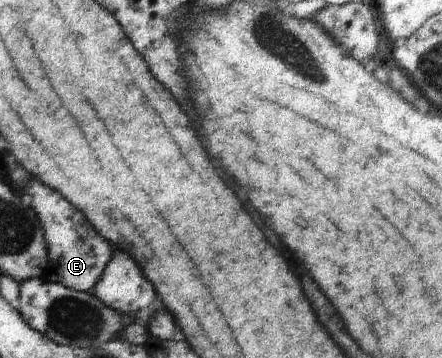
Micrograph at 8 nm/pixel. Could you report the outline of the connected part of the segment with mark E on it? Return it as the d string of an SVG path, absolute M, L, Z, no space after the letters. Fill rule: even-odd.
M31 177L25 187L17 188L17 191L31 197L29 207L36 213L43 230L48 261L43 277L76 292L89 293L112 256L112 245L91 229L79 209L67 203L57 191L41 185L37 179Z

